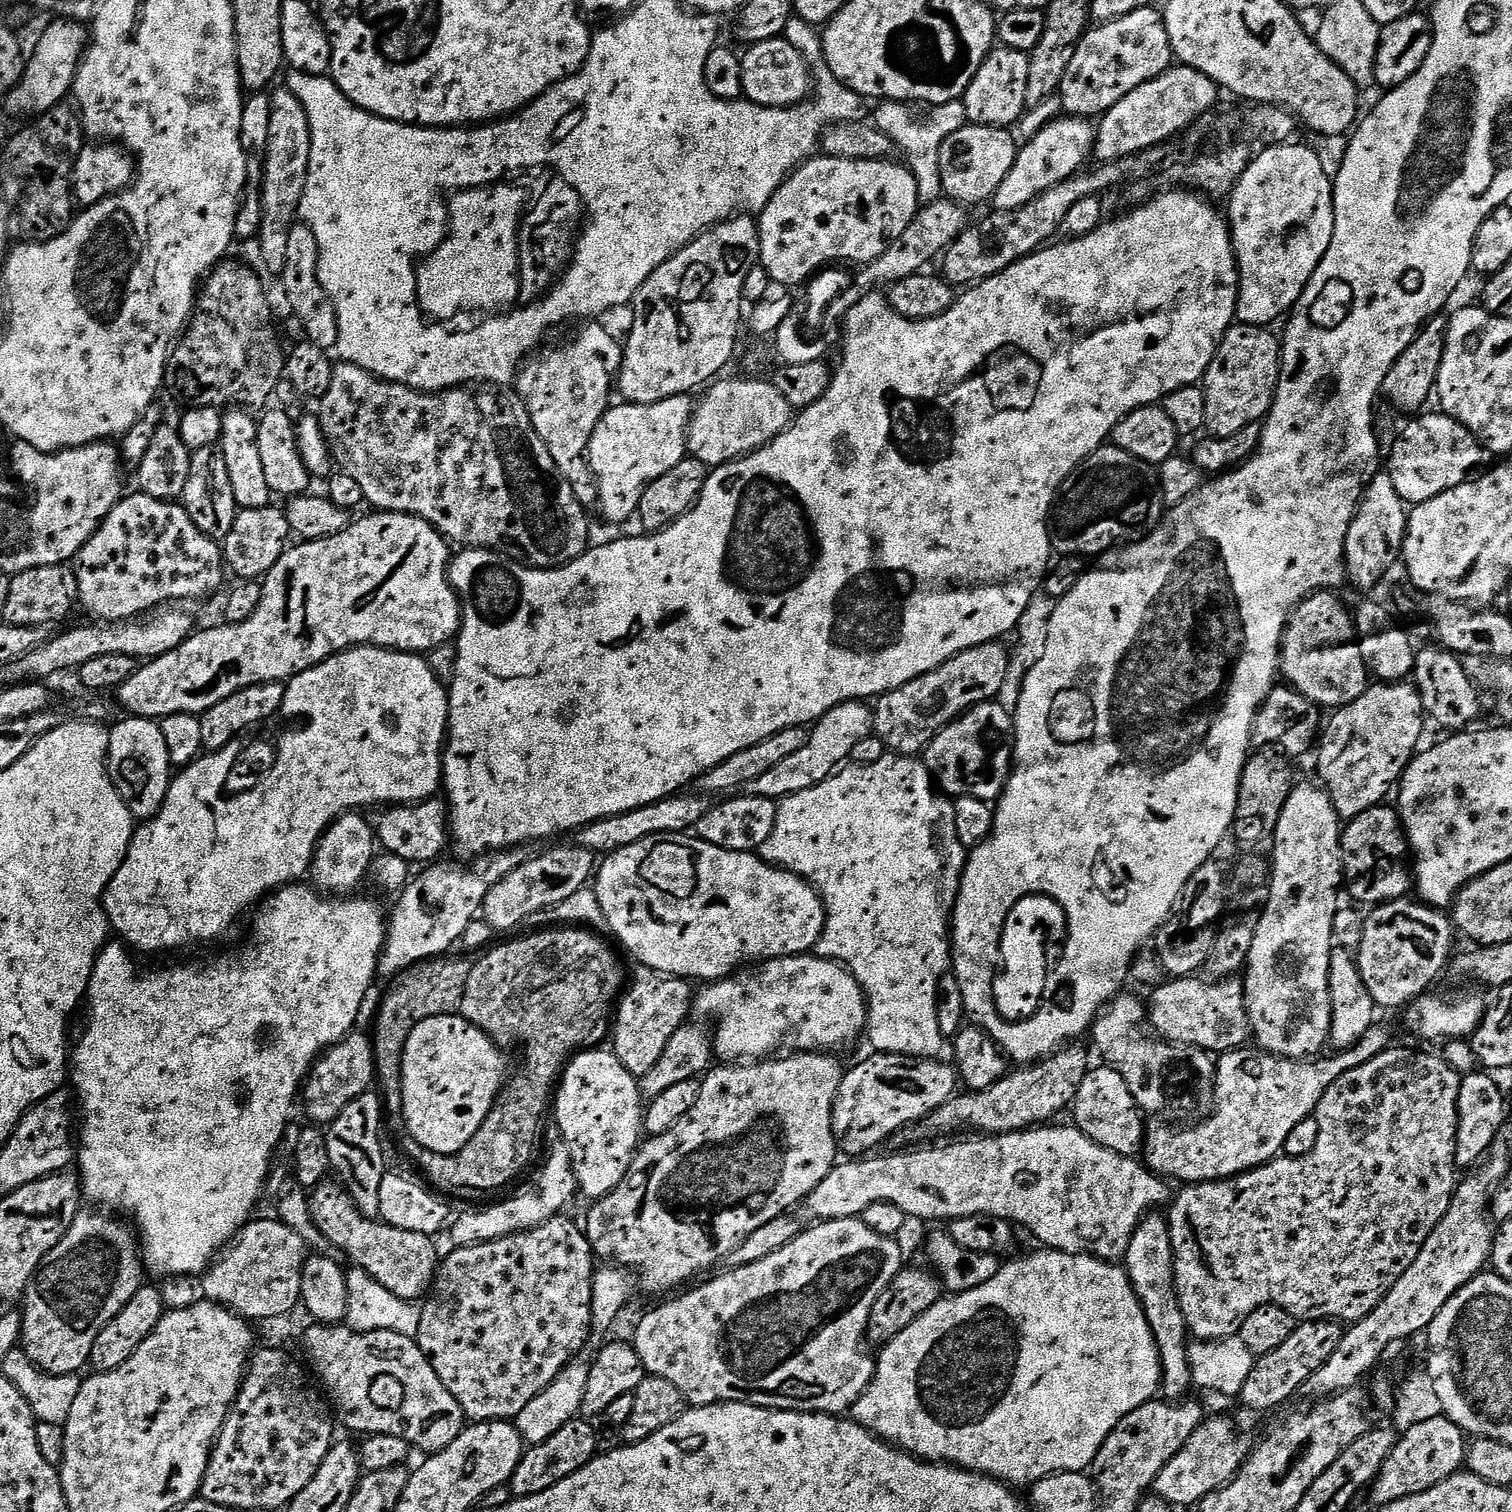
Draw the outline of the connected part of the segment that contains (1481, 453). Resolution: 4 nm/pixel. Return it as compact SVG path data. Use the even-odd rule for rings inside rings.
M1443 414L1427 420L1423 416L1409 419L1412 421L1405 426L1392 457L1386 460L1386 473L1408 506L1430 502L1430 498L1438 498L1438 494L1462 486L1481 471L1480 463L1486 458L1484 445L1466 426Z

